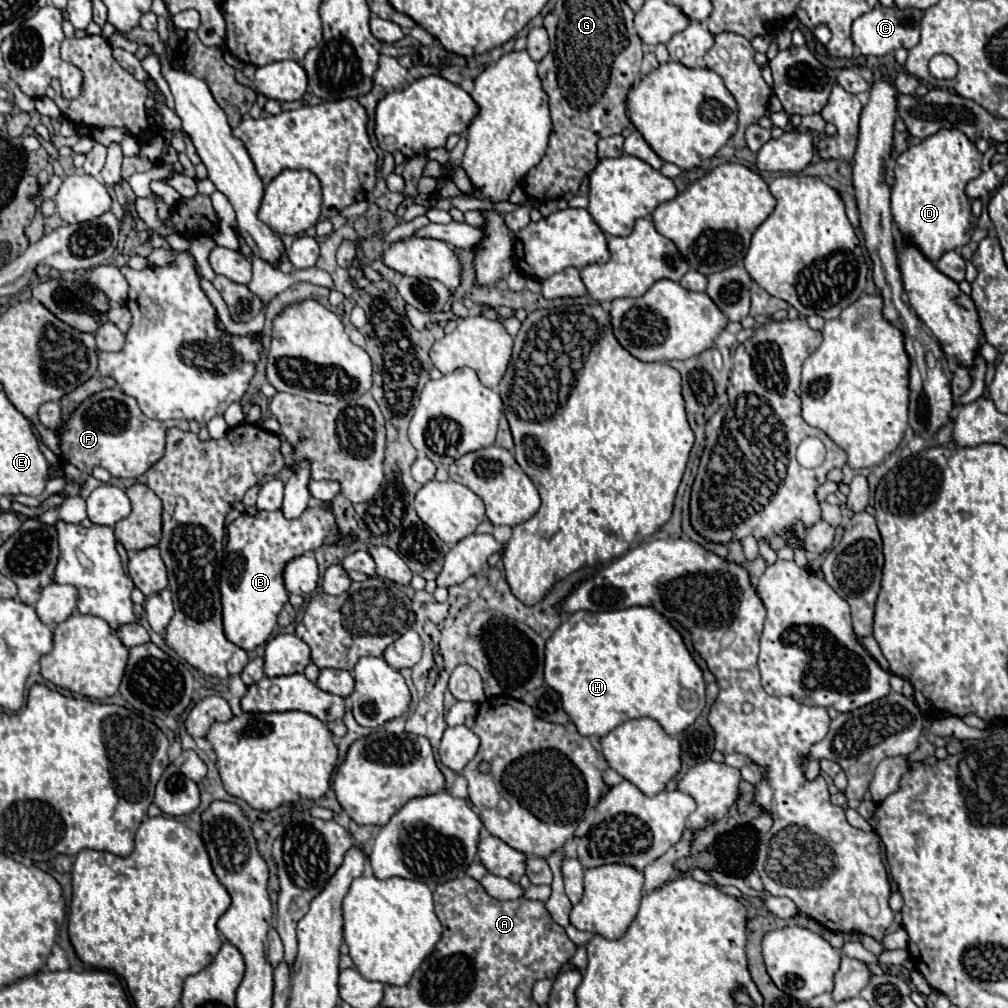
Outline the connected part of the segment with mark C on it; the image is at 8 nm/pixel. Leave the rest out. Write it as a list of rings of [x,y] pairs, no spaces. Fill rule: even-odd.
[[[876,6],[872,12],[868,12],[868,14],[854,20],[852,40],[864,56],[870,56],[870,54],[872,56],[884,56],[884,54],[896,50],[898,46],[908,50],[908,48],[916,46],[916,42],[920,40],[920,18],[922,18],[922,10],[918,10],[918,8]]]

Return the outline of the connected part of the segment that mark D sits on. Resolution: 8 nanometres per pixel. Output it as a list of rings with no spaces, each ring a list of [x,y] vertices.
[[[944,128],[916,146],[908,146],[894,166],[896,184],[892,186],[892,216],[900,236],[914,242],[932,262],[946,250],[960,250],[970,242],[972,220],[966,184],[982,170],[982,154],[968,136],[956,128]]]

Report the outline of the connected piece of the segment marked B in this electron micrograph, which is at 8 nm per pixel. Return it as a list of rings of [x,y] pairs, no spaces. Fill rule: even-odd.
[[[320,506],[306,508],[300,518],[288,520],[282,510],[258,512],[256,516],[240,514],[228,526],[226,556],[220,572],[220,592],[224,608],[224,632],[228,640],[244,650],[254,650],[266,644],[276,628],[276,618],[284,604],[288,602],[288,592],[284,586],[284,566],[320,546],[350,546],[356,538],[344,536],[336,524],[332,510]]]

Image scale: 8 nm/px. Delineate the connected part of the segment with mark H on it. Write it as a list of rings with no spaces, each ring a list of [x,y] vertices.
[[[632,606],[612,612],[578,610],[570,614],[546,642],[544,680],[562,694],[564,712],[572,718],[582,736],[606,736],[622,722],[642,716],[658,720],[670,736],[676,736],[694,722],[706,704],[702,670],[686,648],[682,634],[666,616],[650,606]]]

